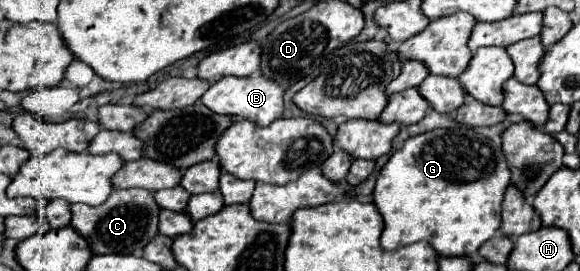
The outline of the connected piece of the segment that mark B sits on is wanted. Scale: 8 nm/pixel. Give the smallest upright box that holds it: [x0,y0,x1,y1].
[201,75,285,127]

